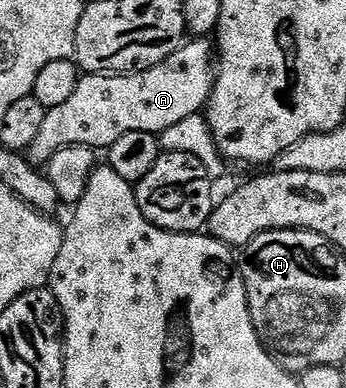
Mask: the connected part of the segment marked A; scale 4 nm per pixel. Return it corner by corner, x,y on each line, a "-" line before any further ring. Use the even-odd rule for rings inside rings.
206,39
187,40
175,53
168,55
168,59
139,73
83,76
68,103
46,110
44,124
28,150
29,160
42,167
64,147
83,145
95,151
106,151
116,139
132,131
160,135
168,127
176,127
180,119
188,119
205,110
214,89
215,76
216,49

